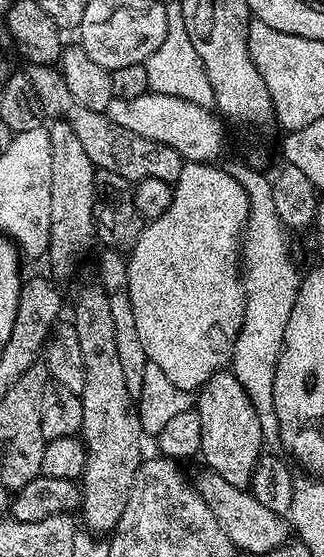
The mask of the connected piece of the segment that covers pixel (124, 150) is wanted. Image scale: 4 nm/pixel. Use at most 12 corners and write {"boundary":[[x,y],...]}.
{"boundary":[[56,65],[27,73],[42,111],[71,124],[98,171],[176,183],[175,148],[83,108]]}

